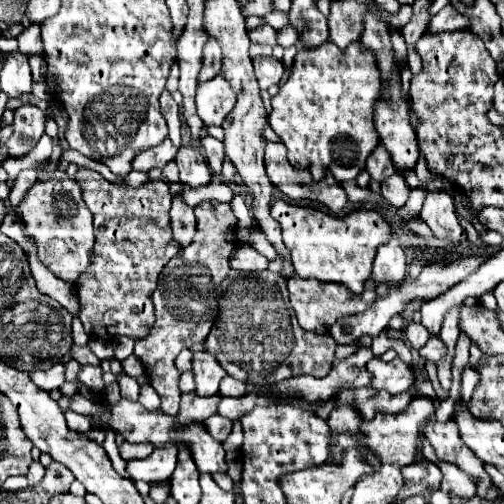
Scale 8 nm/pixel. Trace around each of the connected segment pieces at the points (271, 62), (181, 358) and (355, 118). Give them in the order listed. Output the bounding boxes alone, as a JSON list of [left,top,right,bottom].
[[253,57,283,89],[177,347,193,371],[271,41,381,181]]

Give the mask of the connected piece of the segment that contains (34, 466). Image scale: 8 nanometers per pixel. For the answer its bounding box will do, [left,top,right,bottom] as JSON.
[27,461,46,487]

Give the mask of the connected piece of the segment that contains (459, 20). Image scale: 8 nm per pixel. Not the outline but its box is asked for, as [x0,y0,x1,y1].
[425,5,470,35]

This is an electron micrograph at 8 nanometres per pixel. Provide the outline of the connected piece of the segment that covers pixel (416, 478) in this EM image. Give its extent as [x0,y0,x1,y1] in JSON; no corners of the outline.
[395,459,442,503]

